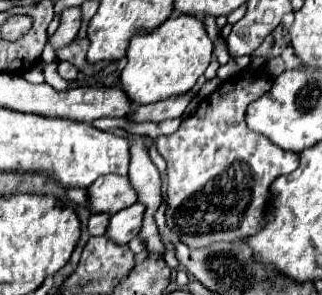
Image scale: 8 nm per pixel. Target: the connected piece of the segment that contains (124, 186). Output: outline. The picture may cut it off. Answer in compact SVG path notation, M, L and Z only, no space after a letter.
M103 175L87 189L87 205L91 213L117 213L135 203L135 191L129 177Z

